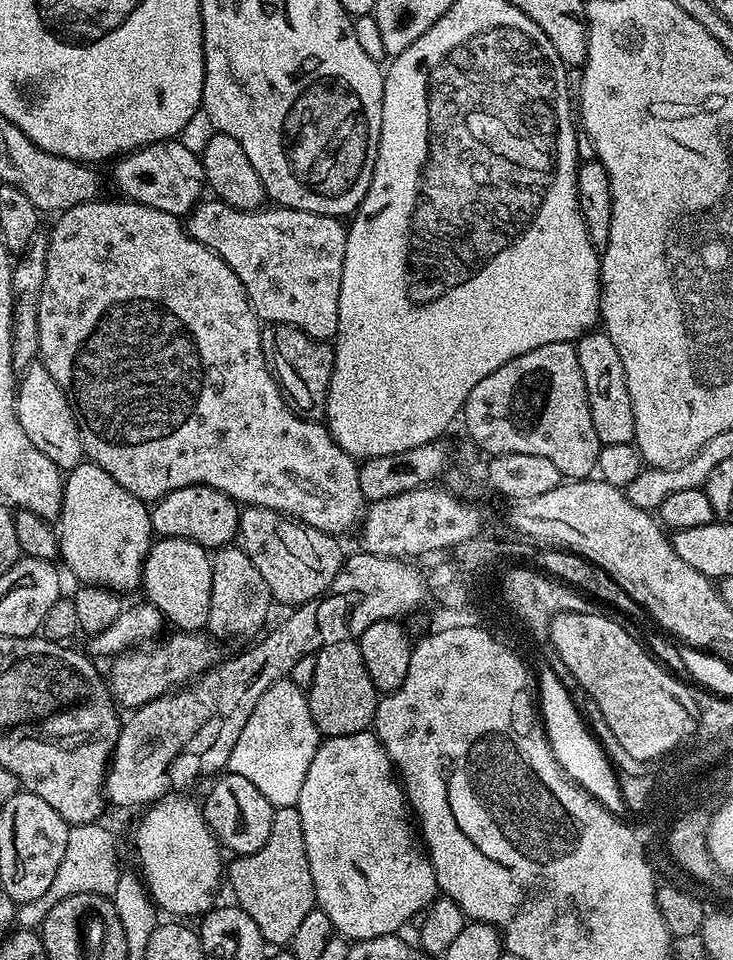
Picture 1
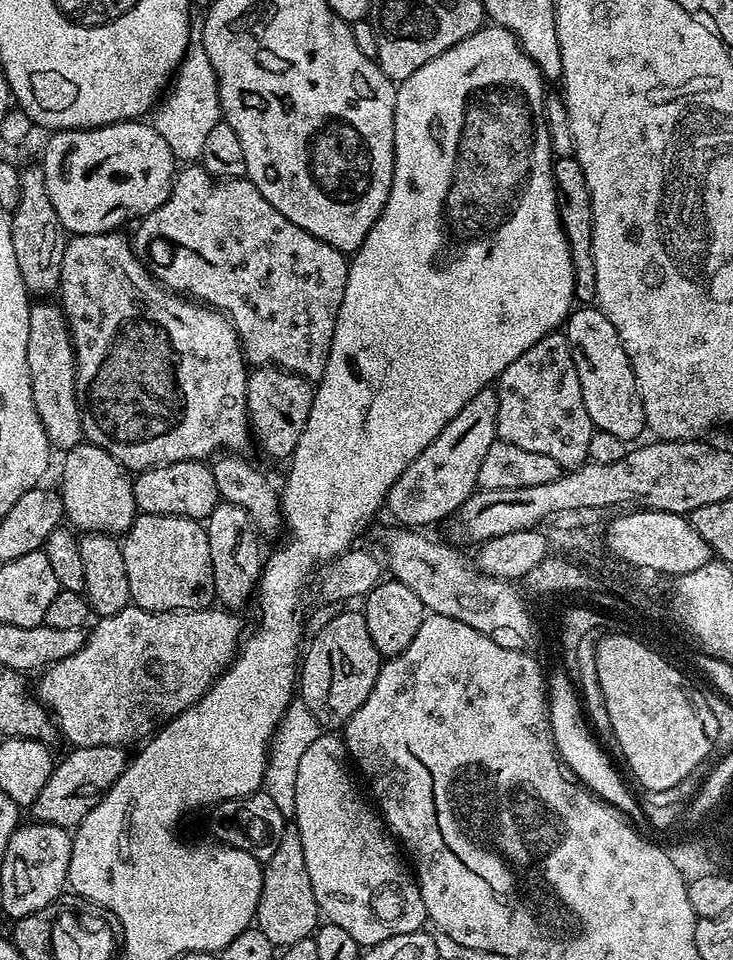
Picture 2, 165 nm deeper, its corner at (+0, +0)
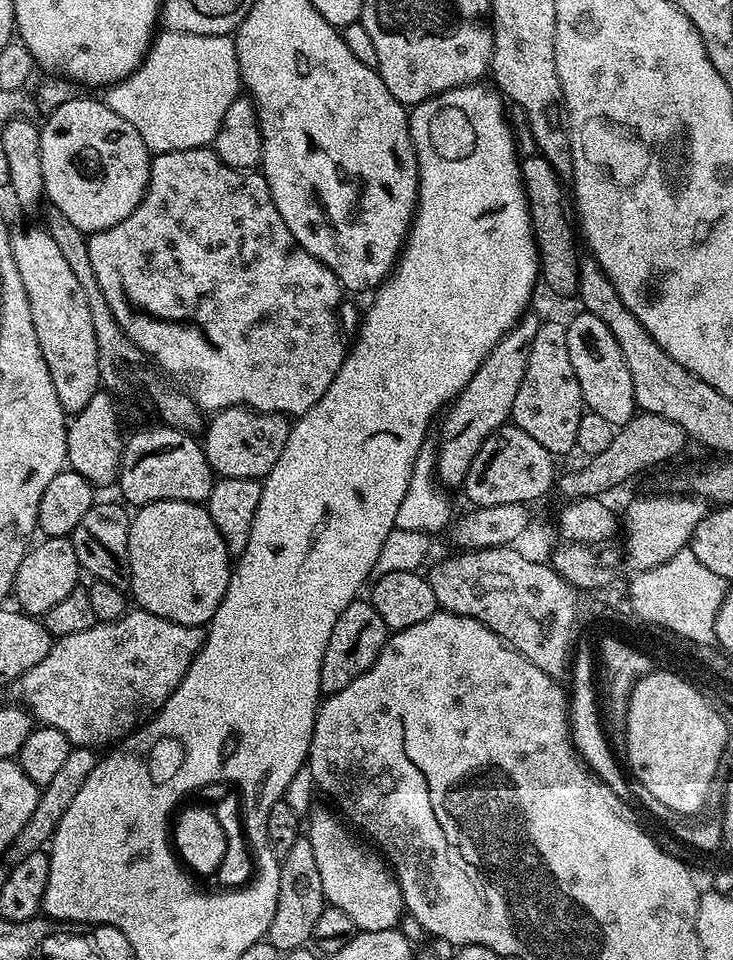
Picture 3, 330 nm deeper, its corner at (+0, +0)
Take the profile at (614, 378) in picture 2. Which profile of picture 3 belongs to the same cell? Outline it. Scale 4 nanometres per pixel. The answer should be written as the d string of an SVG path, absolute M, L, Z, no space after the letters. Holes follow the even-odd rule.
M583 310L577 313L566 324L566 346L570 349L574 374L578 374L578 386L582 386L584 407L617 426L630 422L638 409L634 382L630 382L630 370L626 370L626 358L622 358L622 350L618 350L618 342L614 342L614 334L610 334L610 326L606 326L602 318L594 318L594 314Z

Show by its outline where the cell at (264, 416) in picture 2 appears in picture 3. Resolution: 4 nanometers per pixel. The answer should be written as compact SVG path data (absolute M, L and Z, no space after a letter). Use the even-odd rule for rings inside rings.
M243 406L223 408L207 421L202 433L202 447L217 477L260 480L267 476L278 458L282 458L291 429L289 417L278 412L255 412L253 408Z

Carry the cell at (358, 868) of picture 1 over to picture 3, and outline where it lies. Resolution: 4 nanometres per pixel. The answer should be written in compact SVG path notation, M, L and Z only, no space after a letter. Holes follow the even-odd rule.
M316 806L306 820L306 835L310 846L314 846L314 859L318 862L325 901L348 915L359 931L397 927L401 923L400 915L403 917L406 909L395 872L375 847L365 843L335 811L332 812Z

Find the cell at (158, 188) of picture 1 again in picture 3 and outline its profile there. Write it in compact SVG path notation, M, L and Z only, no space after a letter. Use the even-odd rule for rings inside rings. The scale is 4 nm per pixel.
M96 98L96 100L70 99L54 109L45 120L48 121L40 128L40 145L42 146L42 178L44 179L44 194L47 203L62 210L62 213L70 218L70 222L85 234L101 232L110 226L118 226L118 222L122 222L122 218L130 218L130 214L134 214L134 210L142 202L145 192L148 191L148 179L152 169L152 156L146 142L142 142L142 134L138 134L138 130L134 130L134 126L130 126L130 122L126 122L126 118L114 114L114 110L110 110L110 106L106 106L103 99L100 98Z

